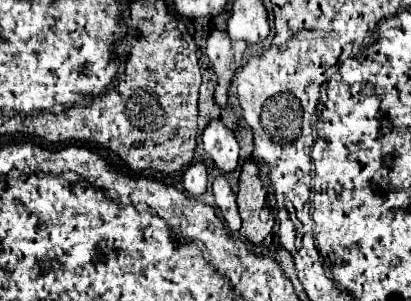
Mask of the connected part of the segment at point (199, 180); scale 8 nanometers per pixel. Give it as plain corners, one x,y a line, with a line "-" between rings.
198,162
198,164
188,166
188,170
182,176
182,182
184,182
184,190
186,190
188,196
192,196
192,198
202,196
206,192
206,184
208,184
208,168
206,168
206,164

